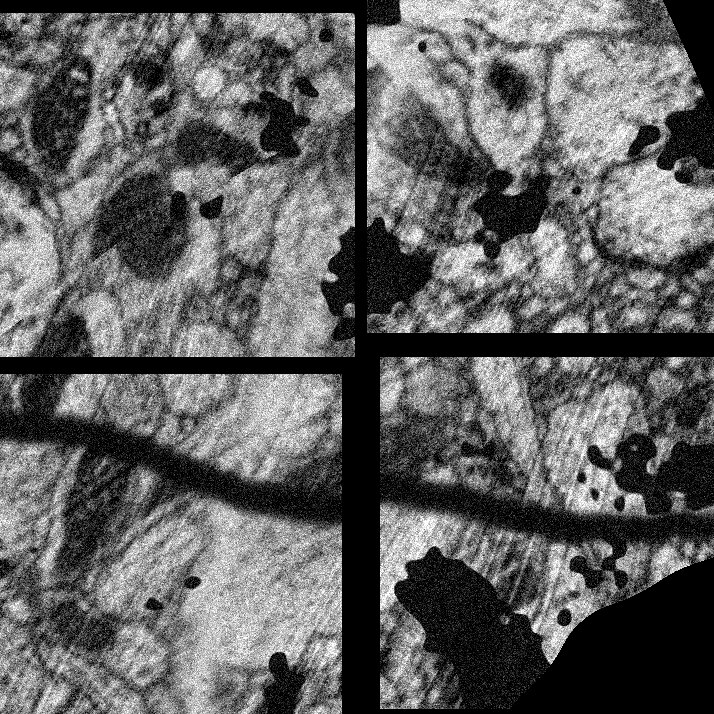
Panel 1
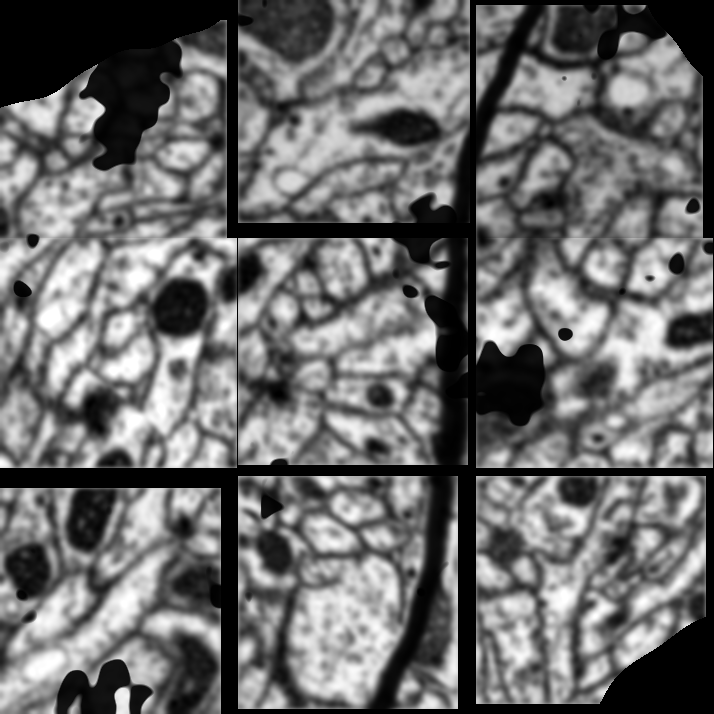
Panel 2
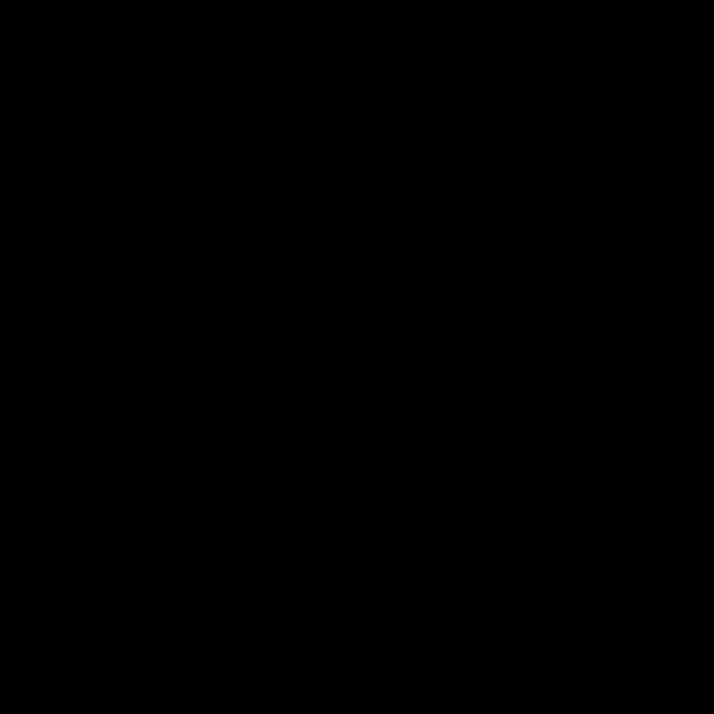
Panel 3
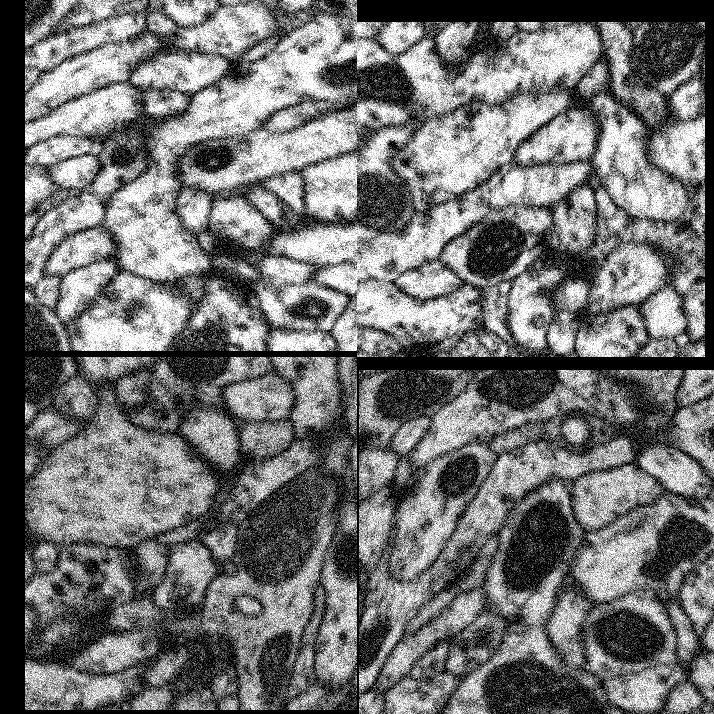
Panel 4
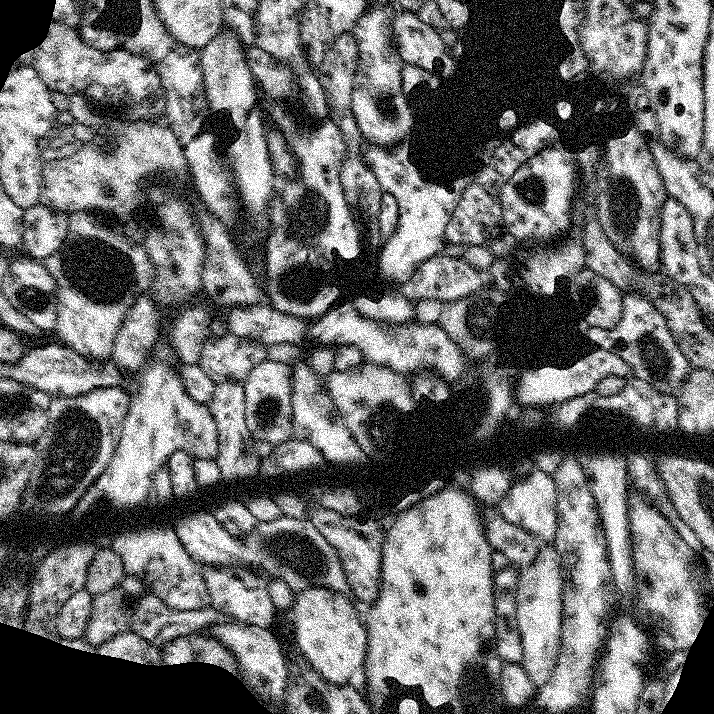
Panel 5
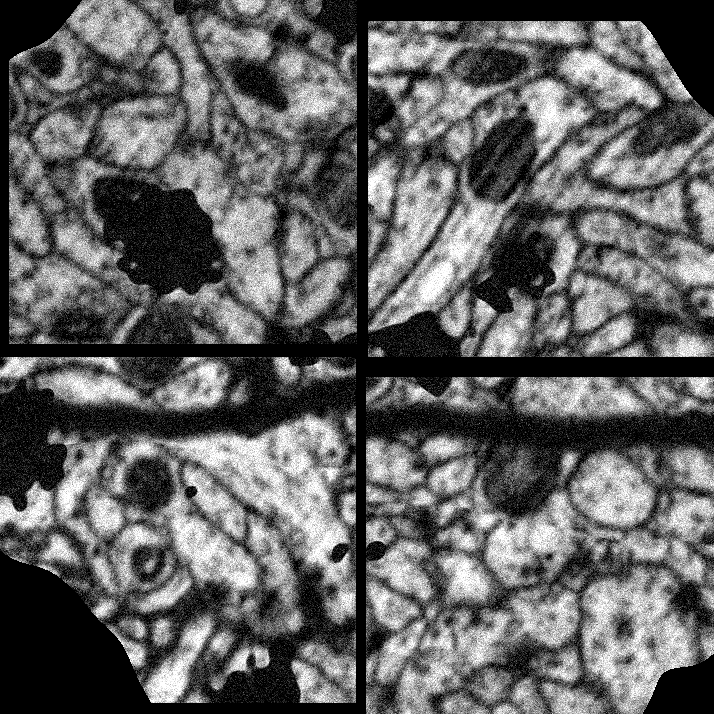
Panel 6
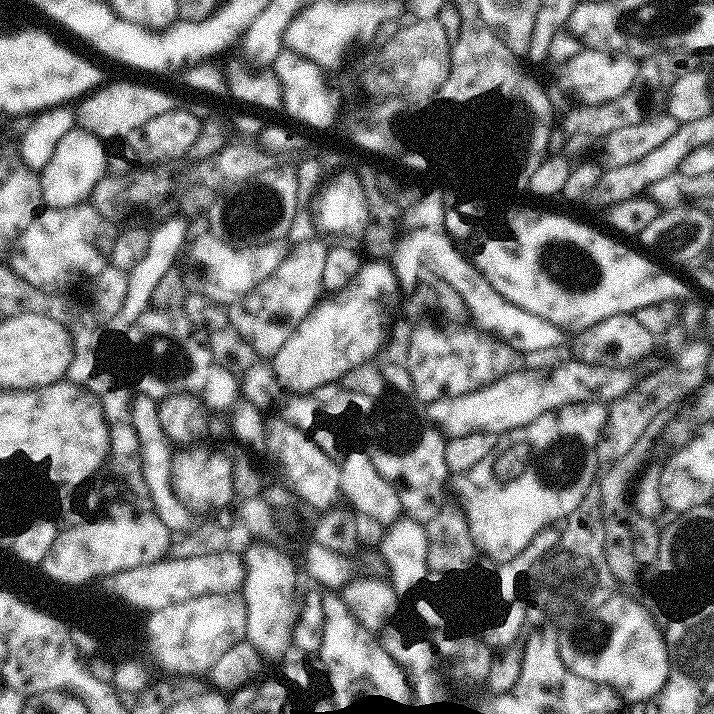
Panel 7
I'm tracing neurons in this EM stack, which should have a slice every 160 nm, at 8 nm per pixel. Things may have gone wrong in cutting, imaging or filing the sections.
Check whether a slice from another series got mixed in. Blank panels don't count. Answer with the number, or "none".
1

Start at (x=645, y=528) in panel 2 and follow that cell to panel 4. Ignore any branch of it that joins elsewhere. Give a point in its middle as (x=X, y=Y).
(x=404, y=656)

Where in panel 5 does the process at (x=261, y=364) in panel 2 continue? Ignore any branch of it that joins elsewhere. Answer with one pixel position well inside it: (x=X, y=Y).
(x=201, y=385)

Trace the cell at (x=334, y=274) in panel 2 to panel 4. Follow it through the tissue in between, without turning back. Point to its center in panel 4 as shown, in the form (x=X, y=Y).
(x=336, y=184)

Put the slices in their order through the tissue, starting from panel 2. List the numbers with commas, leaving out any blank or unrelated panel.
2, 4, 6, 5, 7

